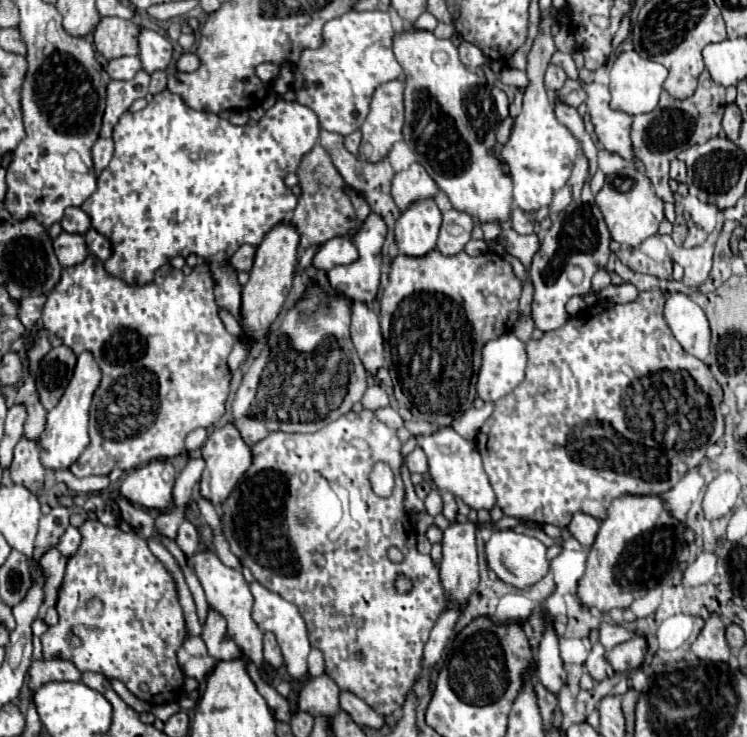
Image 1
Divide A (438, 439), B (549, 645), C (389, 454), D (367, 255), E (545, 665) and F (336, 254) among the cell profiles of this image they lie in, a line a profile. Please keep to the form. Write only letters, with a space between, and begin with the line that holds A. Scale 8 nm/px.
A
B E
C
D
F

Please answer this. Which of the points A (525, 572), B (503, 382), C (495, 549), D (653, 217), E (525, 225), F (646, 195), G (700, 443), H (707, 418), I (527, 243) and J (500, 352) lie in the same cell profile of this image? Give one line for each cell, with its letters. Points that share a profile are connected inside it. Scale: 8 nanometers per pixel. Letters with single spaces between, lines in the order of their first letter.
A C
B J
D F
E
G H
I

